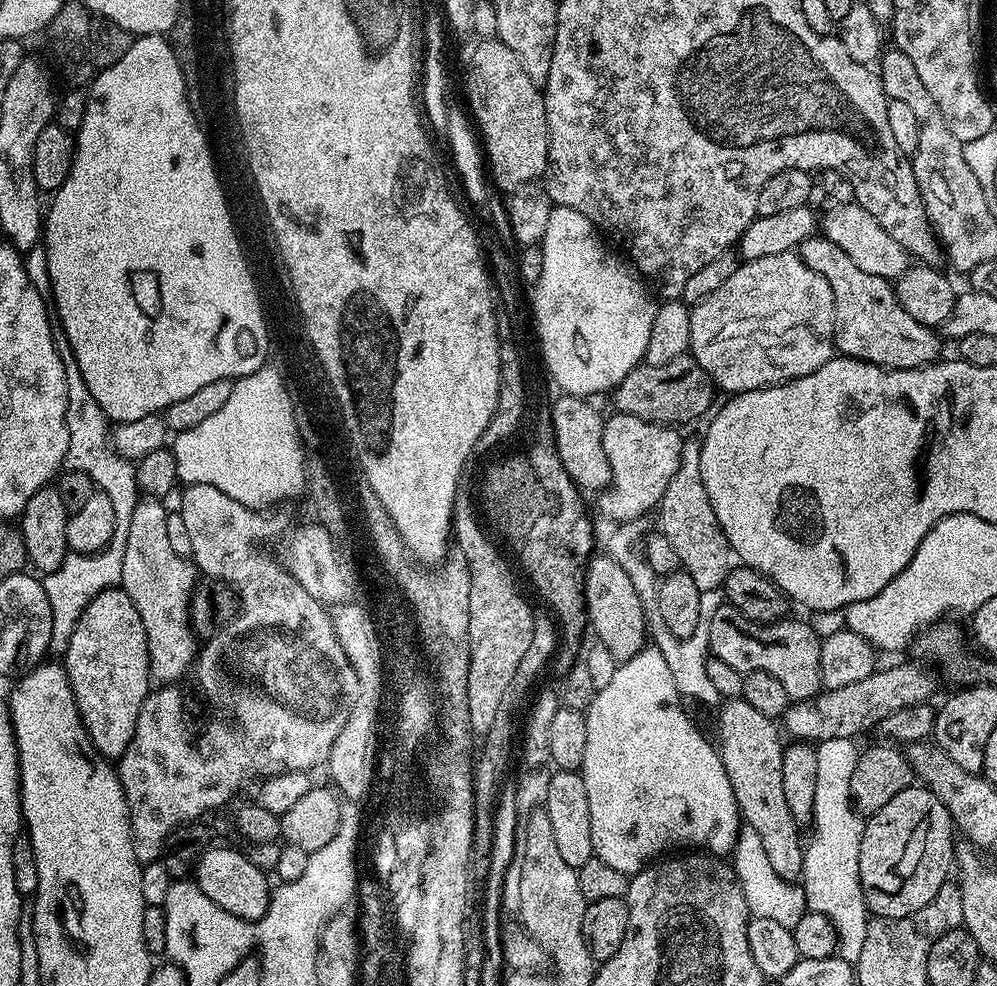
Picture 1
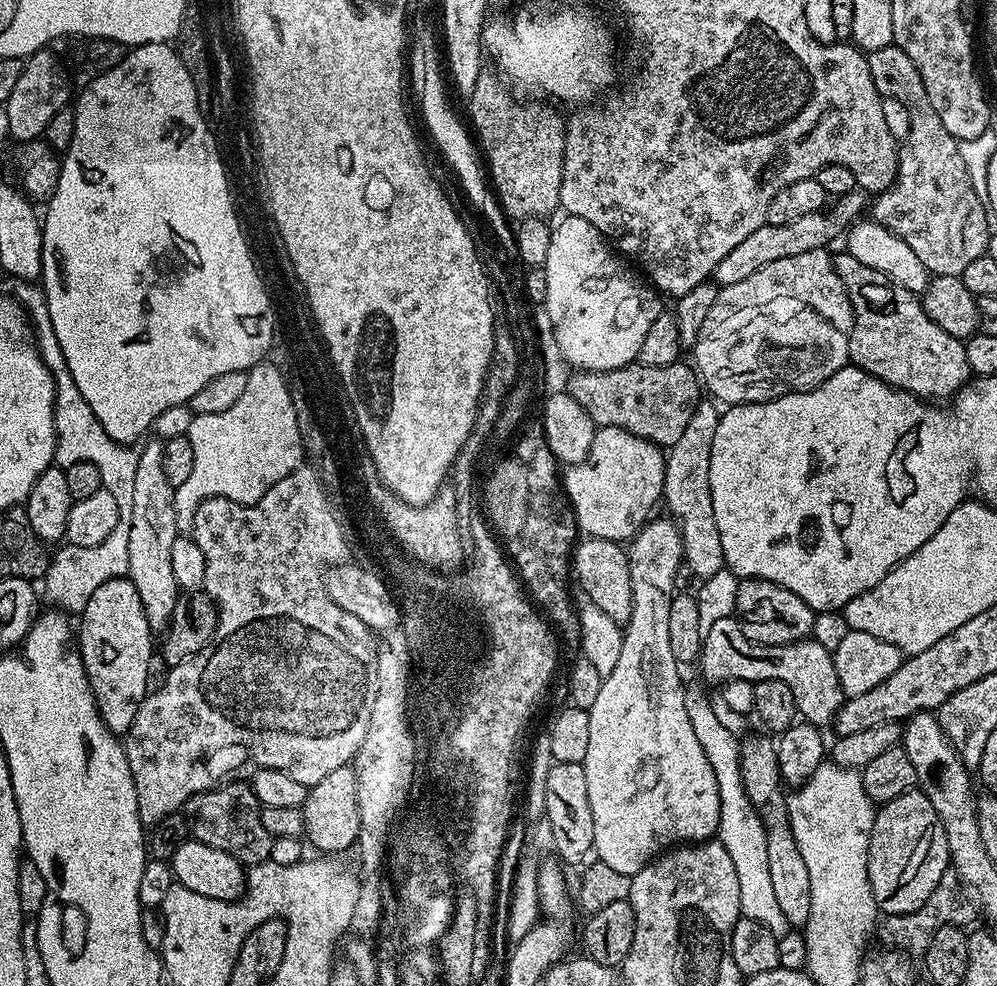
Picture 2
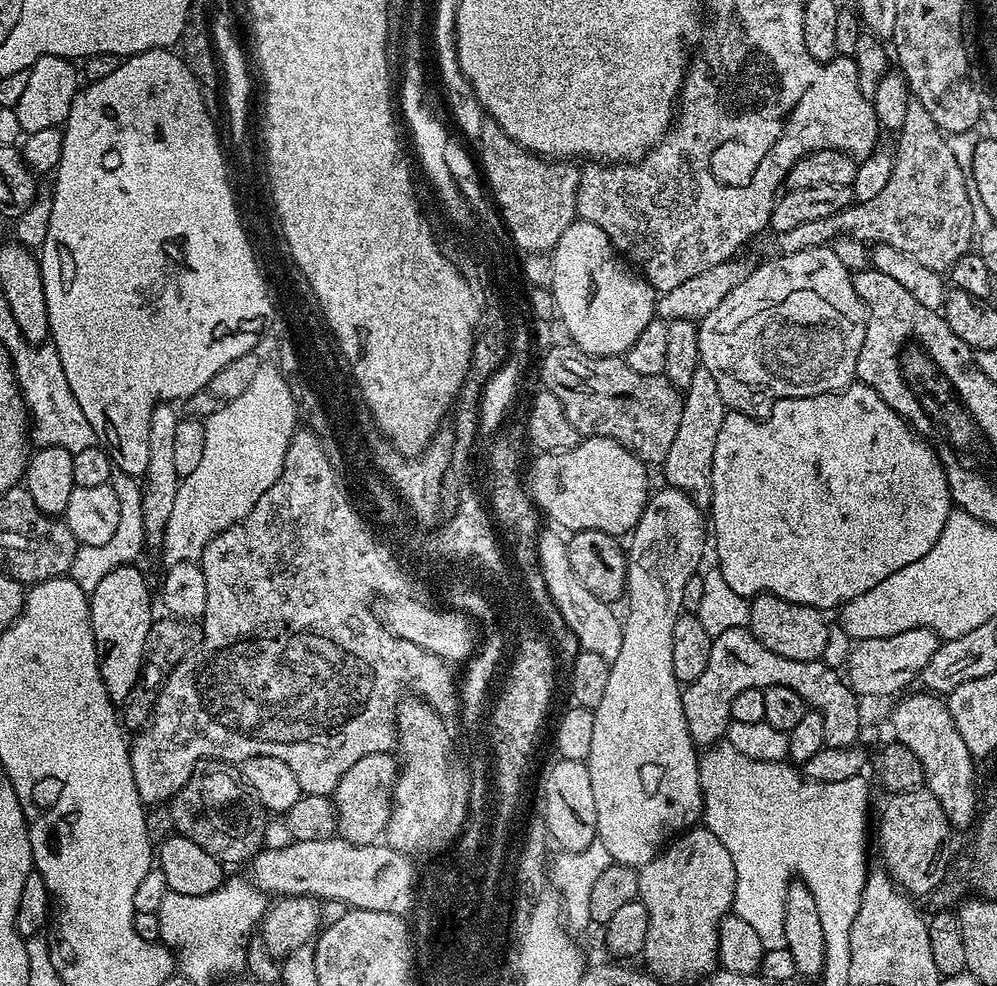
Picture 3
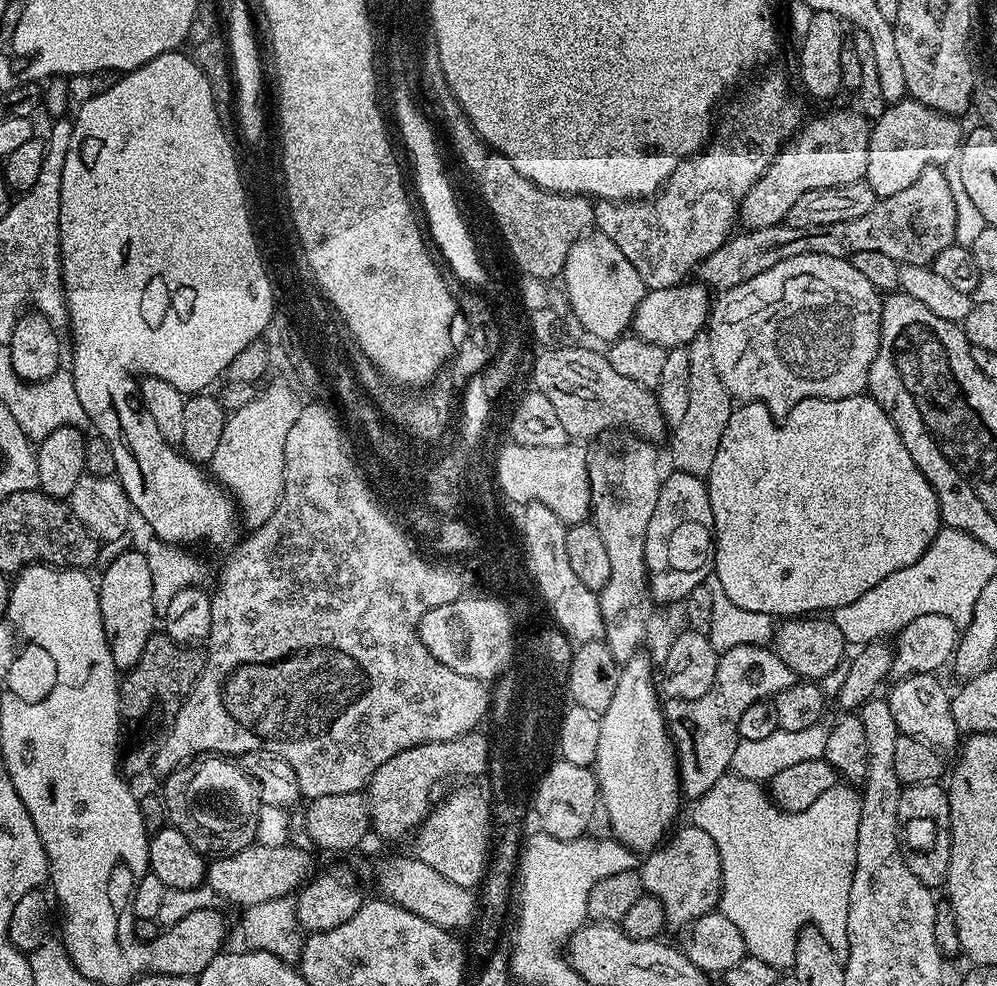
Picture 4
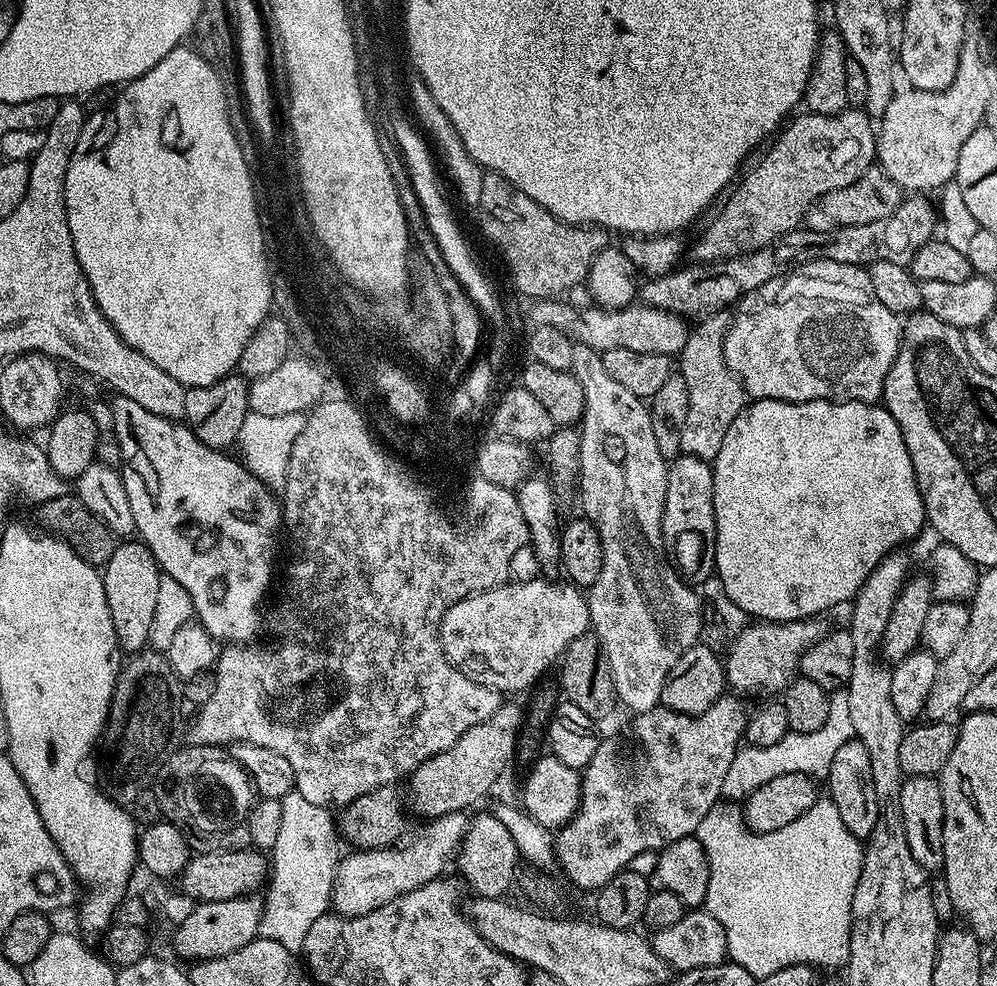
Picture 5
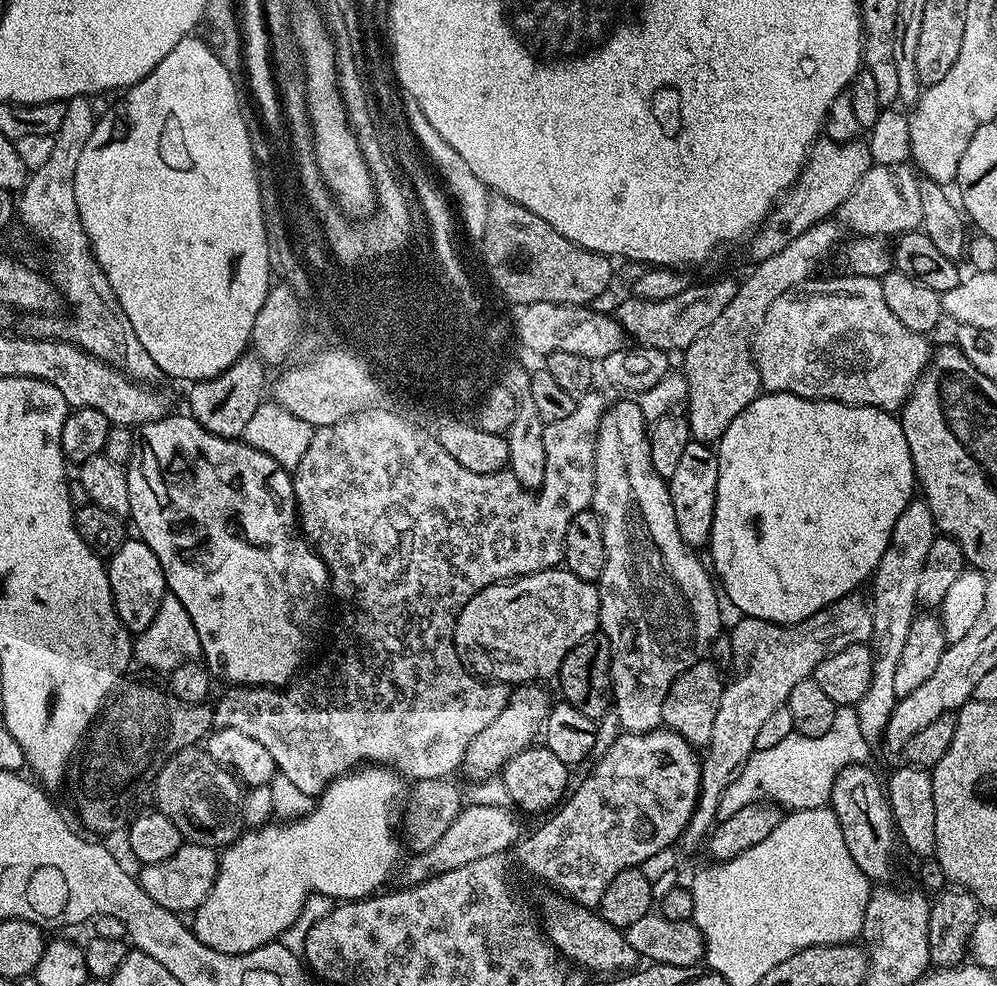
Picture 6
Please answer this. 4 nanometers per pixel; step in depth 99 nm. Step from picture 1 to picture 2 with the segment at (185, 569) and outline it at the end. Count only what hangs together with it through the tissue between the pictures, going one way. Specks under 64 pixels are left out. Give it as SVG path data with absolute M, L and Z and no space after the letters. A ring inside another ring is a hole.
M152 438L145 448L139 449L138 471L134 477L134 502L130 514L130 566L128 579L134 582L138 598L146 610L148 625L153 633L163 633L176 605L178 589L174 582L174 570L170 570L170 546L174 546L178 535L176 515L172 512L173 489L166 482L162 471L163 443Z

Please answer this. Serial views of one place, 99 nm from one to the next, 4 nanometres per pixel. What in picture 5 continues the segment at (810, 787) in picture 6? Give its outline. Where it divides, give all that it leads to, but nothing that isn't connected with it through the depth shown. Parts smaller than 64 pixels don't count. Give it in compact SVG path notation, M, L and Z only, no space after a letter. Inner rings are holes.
M844 690L833 691L830 695L830 714L826 717L826 726L822 726L822 730L814 730L813 732L789 731L788 735L782 738L782 742L774 742L774 746L766 746L765 748L741 747L737 751L734 762L730 762L730 774L724 784L723 799L743 802L748 799L748 796L759 784L770 782L770 778L778 778L778 774L806 774L813 778L827 777L830 762L834 762L834 754L838 754L838 749L846 746L846 742L850 742L852 739L854 739L854 722L850 718L848 693Z

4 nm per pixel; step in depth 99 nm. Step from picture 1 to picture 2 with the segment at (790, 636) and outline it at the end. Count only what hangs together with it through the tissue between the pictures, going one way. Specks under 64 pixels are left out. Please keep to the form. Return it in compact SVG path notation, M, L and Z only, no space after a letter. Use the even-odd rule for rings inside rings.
M735 615L718 618L714 626L710 626L709 632L704 634L704 645L700 648L698 668L704 671L705 678L703 677L703 679L709 685L711 685L710 683L716 684L715 686L723 686L729 680L751 680L753 682L757 680L781 680L786 682L786 686L790 686L790 690L794 694L797 713L807 723L817 726L831 725L846 699L842 686L838 682L838 670L834 670L832 653L825 646L820 645L816 638L799 640L786 645L762 645L746 638L744 625Z

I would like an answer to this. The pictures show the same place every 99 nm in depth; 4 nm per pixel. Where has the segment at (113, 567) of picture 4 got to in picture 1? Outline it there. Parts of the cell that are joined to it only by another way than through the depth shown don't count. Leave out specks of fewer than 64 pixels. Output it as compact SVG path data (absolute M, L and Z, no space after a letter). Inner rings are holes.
M123 588L102 590L86 606L74 626L74 634L70 634L62 663L74 690L80 720L94 746L109 761L119 761L126 746L132 744L142 702L150 691L148 635L134 602L130 602Z

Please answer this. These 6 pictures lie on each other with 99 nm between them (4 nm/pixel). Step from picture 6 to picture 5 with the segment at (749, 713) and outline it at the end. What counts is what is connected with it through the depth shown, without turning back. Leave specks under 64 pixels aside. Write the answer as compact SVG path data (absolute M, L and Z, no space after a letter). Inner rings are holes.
M823 619L752 622L735 633L724 660L726 684L733 693L783 693L798 672L798 665L809 647L826 635Z

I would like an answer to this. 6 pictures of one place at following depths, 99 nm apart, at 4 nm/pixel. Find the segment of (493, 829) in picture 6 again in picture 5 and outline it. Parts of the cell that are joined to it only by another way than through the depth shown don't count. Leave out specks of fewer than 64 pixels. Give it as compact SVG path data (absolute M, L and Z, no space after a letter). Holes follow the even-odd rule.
M464 812L442 814L431 817L425 823L428 825L412 841L409 839L403 846L349 851L349 856L347 853L336 865L336 877L332 880L331 907L341 916L370 914L370 910L378 910L378 906L386 906L386 902L390 902L410 890L418 890L418 886L426 886L426 882L441 879L445 875L444 867L448 863L451 865L457 852L460 851L460 845L468 832L469 821L469 817Z

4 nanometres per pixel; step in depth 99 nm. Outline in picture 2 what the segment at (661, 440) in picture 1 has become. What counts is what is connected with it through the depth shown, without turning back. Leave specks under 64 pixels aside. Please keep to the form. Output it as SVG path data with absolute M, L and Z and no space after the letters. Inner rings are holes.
M618 426L597 427L587 461L565 467L562 472L562 492L572 503L570 511L577 529L585 537L631 541L653 515L652 507L661 503L665 459L665 449L651 440L638 438Z

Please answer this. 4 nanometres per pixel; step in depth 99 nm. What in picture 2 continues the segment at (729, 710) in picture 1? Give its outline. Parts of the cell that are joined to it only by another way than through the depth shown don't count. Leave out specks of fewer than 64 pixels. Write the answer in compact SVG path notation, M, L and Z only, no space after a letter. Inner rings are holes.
M767 735L751 736L740 745L740 773L746 794L764 824L766 862L770 870L770 887L774 889L774 902L778 902L778 910L782 910L789 926L804 926L812 913L812 875L810 870L806 870L806 858L802 858L802 850L798 850L798 842L790 826L788 796L780 778L776 745L771 739L767 740Z

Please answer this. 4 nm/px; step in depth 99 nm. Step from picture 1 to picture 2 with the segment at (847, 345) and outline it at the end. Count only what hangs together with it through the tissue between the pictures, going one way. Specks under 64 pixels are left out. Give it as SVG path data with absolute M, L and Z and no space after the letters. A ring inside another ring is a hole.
M845 250L832 256L832 265L846 286L846 294L852 303L852 334L848 347L849 361L855 367L866 370L874 378L886 382L891 388L909 392L911 396L936 398L932 396L955 397L961 388L969 383L972 371L966 362L964 341L946 334L942 326L938 326L929 318L917 293L898 286L886 274L878 274L878 270L870 270L863 262L858 262Z

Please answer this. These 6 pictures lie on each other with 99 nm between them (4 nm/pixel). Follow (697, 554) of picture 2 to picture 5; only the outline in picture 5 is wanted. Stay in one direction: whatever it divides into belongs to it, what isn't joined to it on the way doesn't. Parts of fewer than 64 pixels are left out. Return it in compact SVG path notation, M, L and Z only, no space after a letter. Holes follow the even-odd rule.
M727 311L703 317L697 323L700 325L689 331L685 348L678 355L678 372L684 377L686 390L690 394L690 406L686 410L686 427L682 430L680 451L709 462L715 461L718 450L722 450L722 438L726 438L730 422L734 422L734 418L738 418L738 414L746 406L744 385L724 361L724 339L729 323L730 316Z

